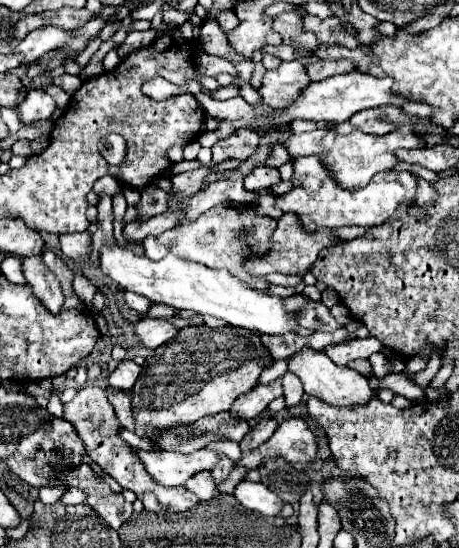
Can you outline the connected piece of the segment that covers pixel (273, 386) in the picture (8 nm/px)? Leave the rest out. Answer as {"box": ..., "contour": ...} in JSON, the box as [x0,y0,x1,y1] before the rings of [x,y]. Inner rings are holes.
{"box":[229,379,281,421],"contour":[[[277,379],[269,385],[253,387],[247,395],[241,395],[235,401],[235,405],[229,409],[229,413],[235,421],[257,419],[265,411],[265,407],[277,397],[281,397],[281,379]]]}

